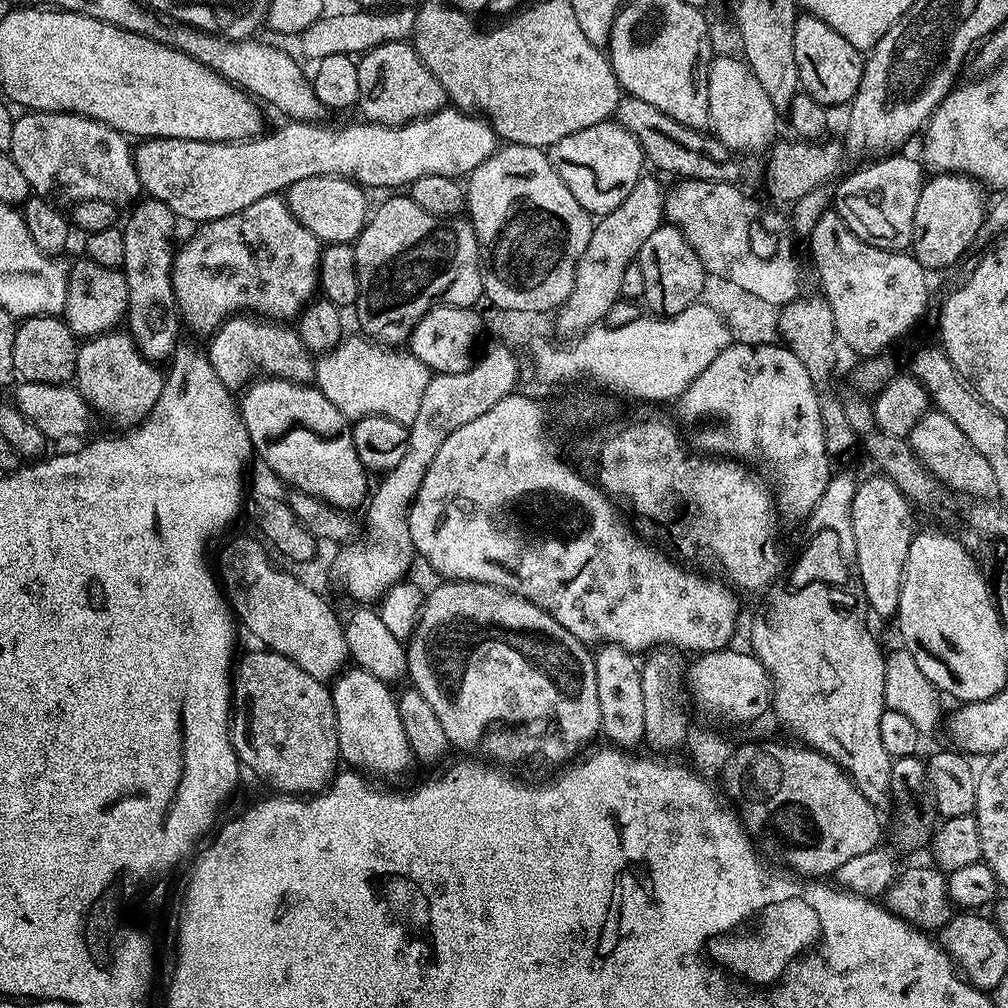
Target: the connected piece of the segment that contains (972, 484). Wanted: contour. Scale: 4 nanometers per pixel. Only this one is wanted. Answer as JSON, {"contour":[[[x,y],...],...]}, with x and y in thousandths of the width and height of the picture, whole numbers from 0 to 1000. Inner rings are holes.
{"contour":[[[922,407],[917,414],[907,423],[903,434],[905,445],[909,448],[909,453],[925,467],[929,473],[939,480],[948,488],[960,488],[964,492],[973,494],[984,494],[988,492],[988,482],[986,480],[986,470],[982,467],[982,458],[962,442],[962,435],[938,415],[937,409]]]}

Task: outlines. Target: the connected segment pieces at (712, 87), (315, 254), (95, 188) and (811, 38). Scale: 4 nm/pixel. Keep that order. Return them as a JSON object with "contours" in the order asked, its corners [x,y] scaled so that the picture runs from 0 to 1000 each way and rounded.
{"contours":[[[[711,55],[700,69],[704,93],[704,127],[710,138],[731,153],[757,152],[771,138],[772,112],[768,101],[764,101],[764,93],[760,93],[756,81],[752,81],[741,60],[730,56]]],[[[281,193],[256,196],[252,204],[244,204],[236,212],[199,221],[198,226],[183,243],[178,243],[171,262],[171,282],[174,304],[182,318],[194,329],[209,331],[239,308],[249,308],[262,315],[286,319],[297,314],[304,303],[314,293],[317,281],[317,251],[319,240],[287,206]]],[[[25,110],[15,116],[10,154],[14,161],[18,161],[22,173],[26,173],[26,181],[30,181],[32,189],[36,192],[61,194],[63,198],[71,198],[70,200],[108,198],[111,202],[119,204],[122,203],[122,198],[134,199],[141,190],[133,147],[128,136],[107,123],[97,121],[92,115],[79,115],[76,111]]],[[[805,14],[791,15],[788,26],[788,62],[792,62],[794,86],[813,103],[840,104],[848,95],[855,81],[858,57],[854,49],[843,46],[831,30],[827,30],[812,16]]]]}

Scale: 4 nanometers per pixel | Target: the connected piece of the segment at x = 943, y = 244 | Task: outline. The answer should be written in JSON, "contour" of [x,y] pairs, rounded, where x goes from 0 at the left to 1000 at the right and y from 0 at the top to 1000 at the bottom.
{"contour":[[[938,171],[929,173],[918,182],[911,196],[911,208],[907,208],[907,232],[905,233],[904,253],[919,268],[925,266],[940,266],[948,262],[956,254],[956,249],[973,233],[978,213],[978,198],[976,202],[977,188],[962,175]]]}

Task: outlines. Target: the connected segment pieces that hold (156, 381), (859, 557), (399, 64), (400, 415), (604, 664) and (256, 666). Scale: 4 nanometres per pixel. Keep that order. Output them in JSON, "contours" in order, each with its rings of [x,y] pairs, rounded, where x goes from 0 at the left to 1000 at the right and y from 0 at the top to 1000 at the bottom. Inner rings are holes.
{"contours":[[[[110,327],[97,333],[88,334],[77,345],[73,381],[74,384],[79,386],[83,396],[98,412],[100,409],[101,412],[108,413],[115,421],[135,423],[151,408],[163,386],[164,370],[162,368],[158,369],[155,365],[158,364],[140,351],[138,344],[126,328]]],[[[868,470],[862,476],[854,475],[849,482],[845,517],[847,518],[847,542],[849,543],[849,570],[852,586],[857,586],[861,599],[873,611],[889,611],[893,600],[893,586],[897,576],[899,550],[903,550],[906,501],[876,470]]],[[[383,41],[355,60],[355,111],[366,123],[397,126],[436,111],[445,102],[438,81],[417,60],[412,47],[402,41]]],[[[352,332],[341,334],[328,348],[320,350],[314,356],[313,382],[347,417],[354,417],[363,413],[385,413],[400,421],[409,421],[412,412],[415,411],[419,393],[428,377],[428,366],[406,348],[375,341],[364,334]]],[[[597,639],[590,644],[591,672],[593,673],[593,700],[595,721],[606,737],[620,744],[630,743],[639,732],[641,696],[637,688],[636,660],[628,648],[612,639]]],[[[269,645],[237,652],[232,667],[230,739],[243,763],[255,766],[278,788],[320,786],[338,757],[333,709],[326,680]]]]}

